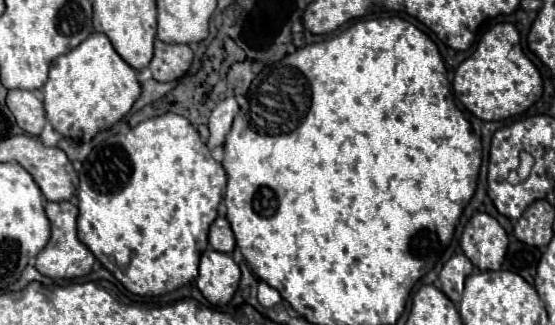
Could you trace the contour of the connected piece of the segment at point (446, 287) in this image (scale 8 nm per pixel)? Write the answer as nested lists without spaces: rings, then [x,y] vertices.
[[[453,255],[441,269],[439,273],[439,283],[441,283],[441,291],[455,303],[459,305],[461,301],[461,293],[463,293],[463,281],[467,279],[467,275],[471,275],[473,265],[469,263],[469,259],[465,255]]]

